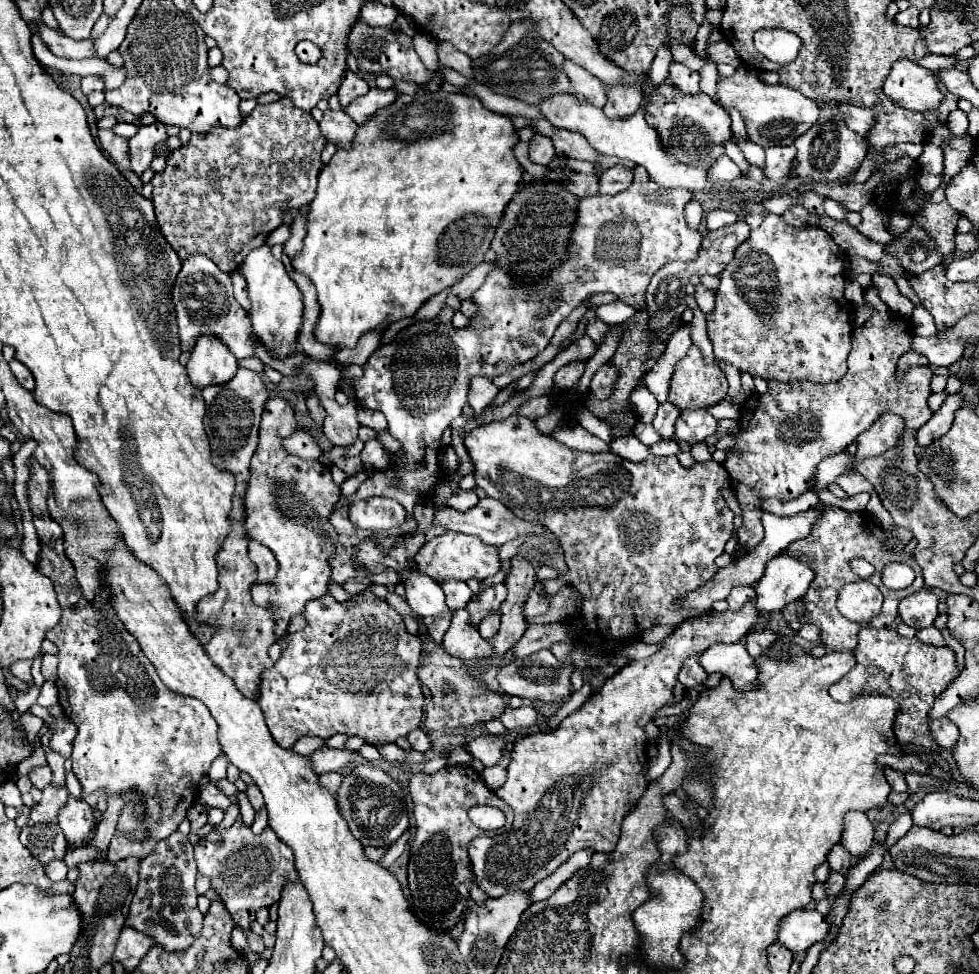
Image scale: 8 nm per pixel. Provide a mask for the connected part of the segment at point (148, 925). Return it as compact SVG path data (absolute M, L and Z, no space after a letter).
M182 832L160 840L154 852L140 862L140 882L126 916L126 926L144 932L166 952L186 950L200 936L204 924L204 914L196 906L196 862L192 850L188 836Z

